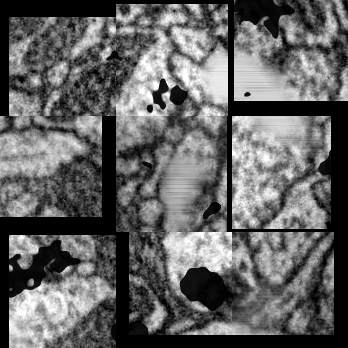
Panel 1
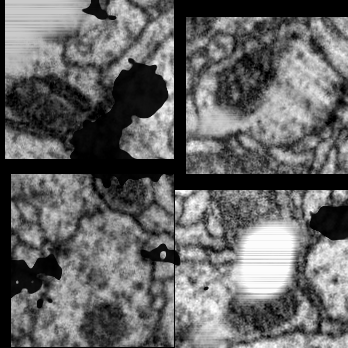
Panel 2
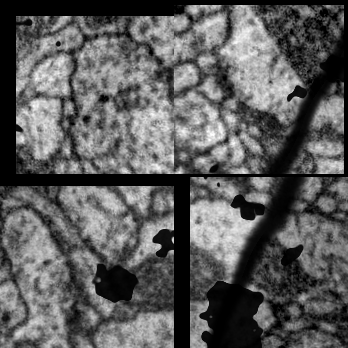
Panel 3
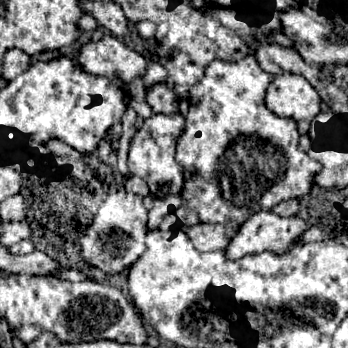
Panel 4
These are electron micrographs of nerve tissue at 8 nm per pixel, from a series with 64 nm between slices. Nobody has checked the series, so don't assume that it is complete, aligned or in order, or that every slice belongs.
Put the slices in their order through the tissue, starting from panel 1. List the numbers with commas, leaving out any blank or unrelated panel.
1, 3, 2, 4

